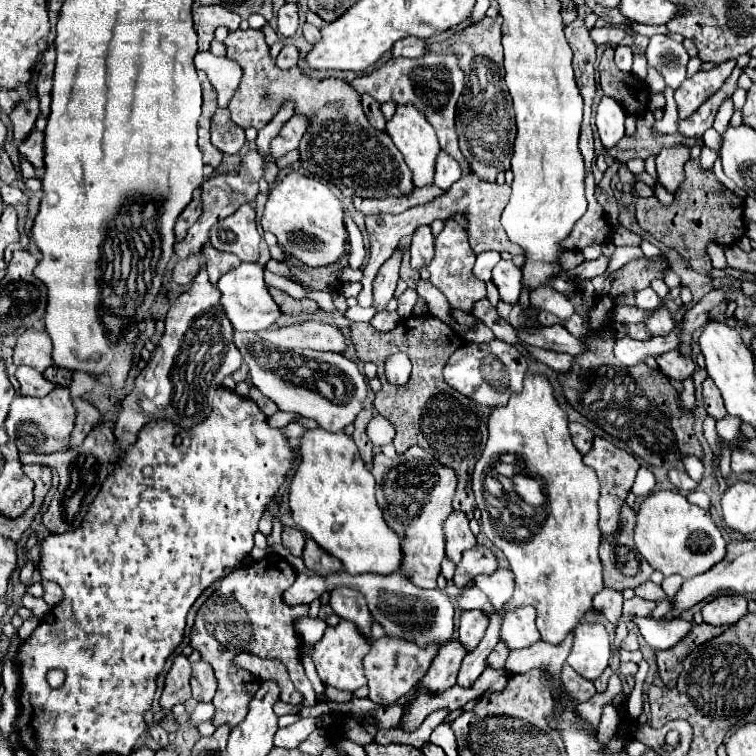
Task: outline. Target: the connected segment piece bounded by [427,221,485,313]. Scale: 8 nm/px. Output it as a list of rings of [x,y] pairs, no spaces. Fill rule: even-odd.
[[[447,221],[443,231],[435,237],[435,257],[427,267],[431,273],[429,281],[439,291],[443,291],[443,295],[447,297],[447,301],[451,303],[453,309],[461,309],[467,313],[471,311],[471,305],[475,301],[485,297],[485,283],[473,275],[473,271],[471,271],[473,263],[475,263],[475,253],[469,247],[467,231],[461,225],[457,225],[455,221]]]

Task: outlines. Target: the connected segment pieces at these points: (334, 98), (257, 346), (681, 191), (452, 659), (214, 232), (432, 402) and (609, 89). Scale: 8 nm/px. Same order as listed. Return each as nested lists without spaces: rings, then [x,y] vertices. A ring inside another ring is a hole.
[[[259,29],[229,31],[225,47],[227,57],[237,61],[243,69],[239,91],[229,103],[231,119],[241,129],[265,127],[285,101],[293,101],[295,113],[305,115],[311,121],[299,143],[299,161],[307,173],[335,185],[343,195],[389,197],[413,191],[411,171],[407,169],[403,155],[395,149],[387,133],[369,125],[359,93],[351,89],[345,79],[311,79],[297,65],[279,69],[269,55],[269,45]]]
[[[233,331],[233,341],[239,353],[243,355],[245,363],[249,365],[249,375],[253,385],[259,387],[259,391],[267,395],[271,401],[275,401],[279,409],[299,413],[301,417],[307,417],[307,419],[315,419],[325,431],[333,431],[333,433],[343,431],[343,427],[353,423],[359,411],[363,409],[363,403],[367,397],[367,379],[359,373],[357,365],[345,355],[311,351],[311,349],[293,349],[293,351],[279,349],[271,345],[269,341],[261,339],[257,333],[243,333],[243,331]]]
[[[691,159],[687,163],[685,179],[675,191],[675,201],[669,207],[661,205],[657,197],[637,199],[635,207],[639,225],[665,247],[685,257],[691,263],[691,267],[695,267],[695,271],[703,275],[707,275],[709,269],[701,267],[711,267],[711,261],[705,253],[705,245],[709,241],[737,241],[741,235],[745,235],[743,199],[737,193],[729,191],[711,169],[701,169],[699,159]]]
[[[451,641],[451,643],[443,645],[443,649],[439,649],[439,657],[431,663],[431,669],[419,681],[417,691],[425,689],[425,691],[437,695],[437,693],[443,693],[445,689],[453,687],[457,671],[459,671],[459,661],[465,655],[467,655],[467,651],[463,651],[463,645],[459,645],[459,641]]]
[[[243,203],[233,215],[211,227],[209,241],[219,251],[235,253],[241,261],[257,261],[261,235],[257,231],[255,209],[249,203]]]
[[[407,317],[401,319],[397,323],[397,327],[393,331],[377,331],[371,323],[353,323],[351,325],[351,343],[357,349],[357,357],[361,361],[373,361],[377,365],[377,377],[381,381],[381,391],[375,395],[375,409],[379,411],[379,415],[383,415],[393,427],[395,427],[395,447],[397,453],[405,453],[411,445],[419,445],[423,447],[427,453],[431,453],[441,465],[451,467],[459,481],[457,481],[457,493],[455,493],[455,509],[463,509],[463,511],[473,511],[475,509],[475,497],[471,491],[465,491],[469,487],[469,473],[475,467],[477,459],[481,457],[483,449],[485,449],[485,439],[487,439],[487,417],[491,409],[483,409],[481,405],[475,405],[475,401],[455,393],[451,387],[447,387],[447,383],[441,377],[441,367],[445,365],[447,357],[461,347],[461,337],[459,333],[455,333],[449,325],[443,325],[443,321],[439,321],[437,317]],[[403,351],[409,355],[411,363],[413,363],[413,371],[411,377],[407,381],[405,387],[393,387],[391,383],[387,383],[387,379],[383,377],[383,361],[385,357]]]
[[[607,47],[599,63],[599,83],[605,95],[615,97],[625,111],[633,117],[641,117],[649,103],[649,87],[633,73],[623,73],[613,61],[613,47]]]

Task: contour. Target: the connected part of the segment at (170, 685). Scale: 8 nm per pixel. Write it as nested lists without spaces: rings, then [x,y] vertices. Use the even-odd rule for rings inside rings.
[[[177,655],[171,671],[167,673],[165,689],[161,695],[161,705],[165,711],[171,711],[171,707],[175,707],[177,703],[185,703],[191,697],[189,677],[191,677],[189,659],[185,655]]]

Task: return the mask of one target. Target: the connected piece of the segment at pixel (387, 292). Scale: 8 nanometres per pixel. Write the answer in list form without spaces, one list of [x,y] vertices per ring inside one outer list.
[[[395,249],[391,259],[379,269],[375,281],[373,281],[373,293],[375,293],[375,309],[383,311],[385,305],[389,303],[389,299],[393,297],[393,291],[397,287],[397,279],[399,279],[399,267],[401,267],[401,259],[403,253],[401,249]]]

